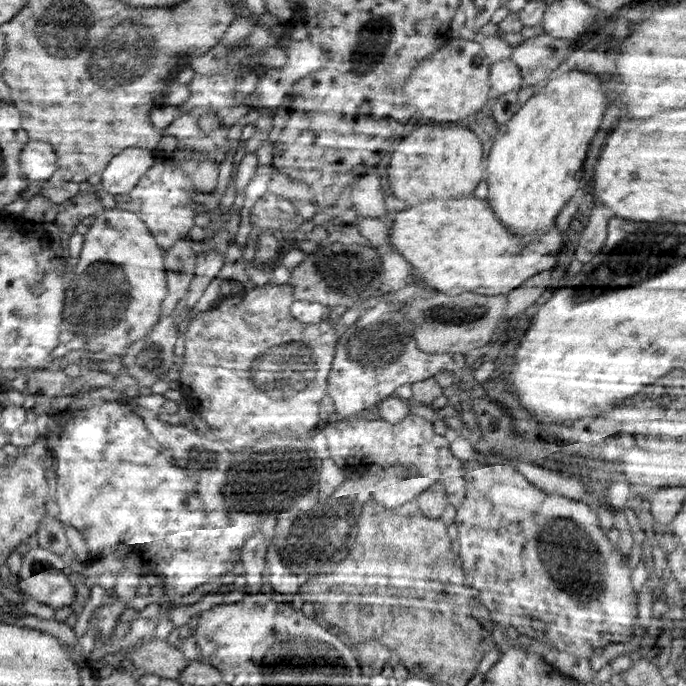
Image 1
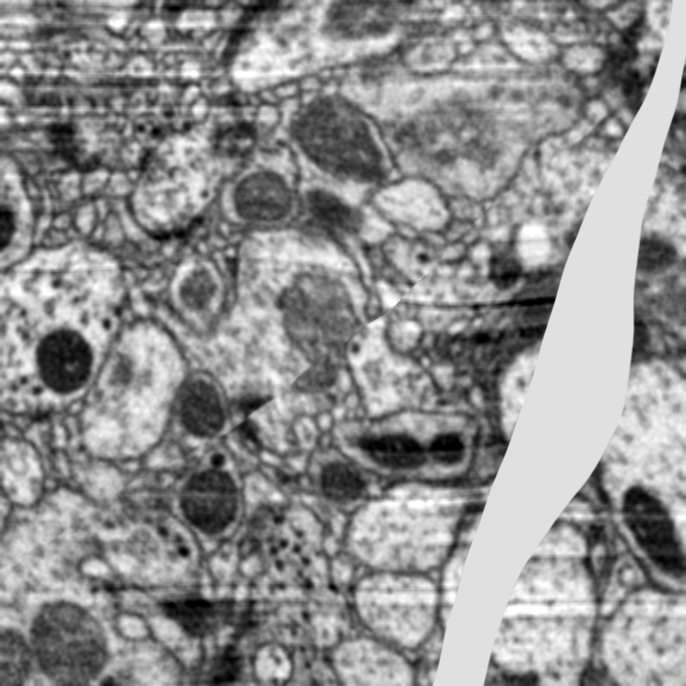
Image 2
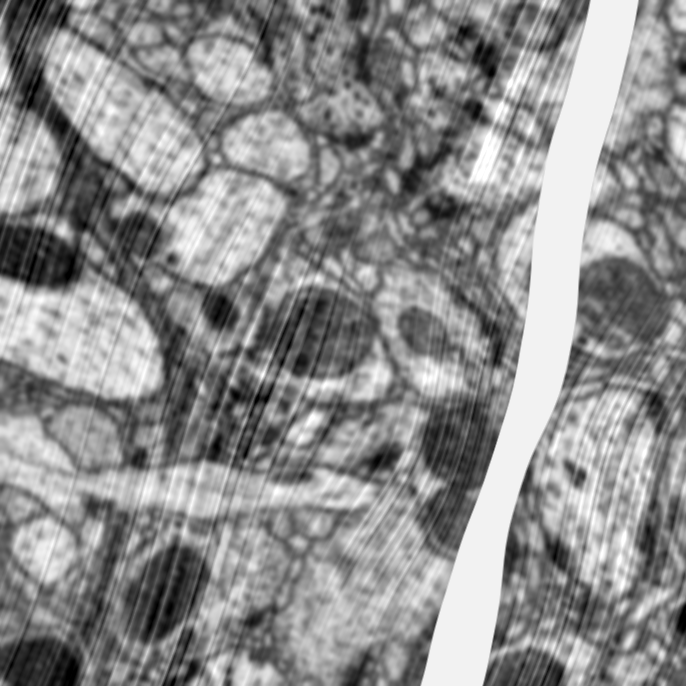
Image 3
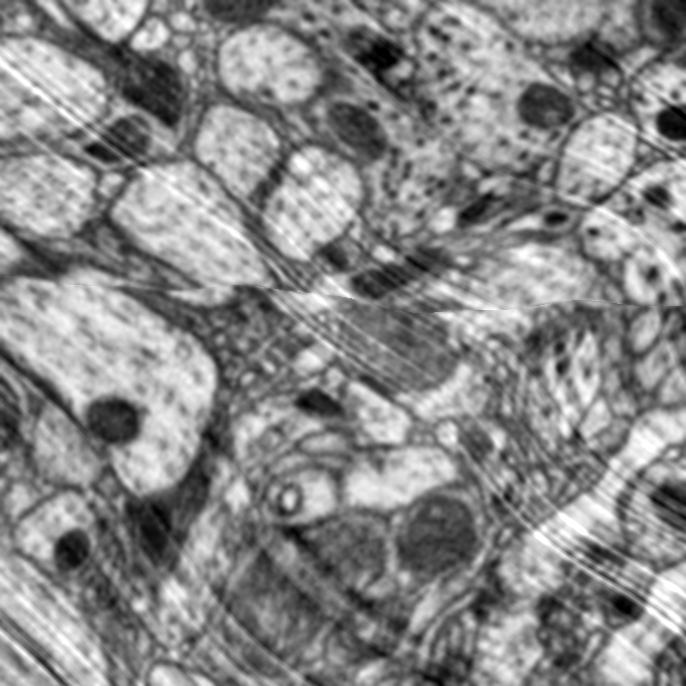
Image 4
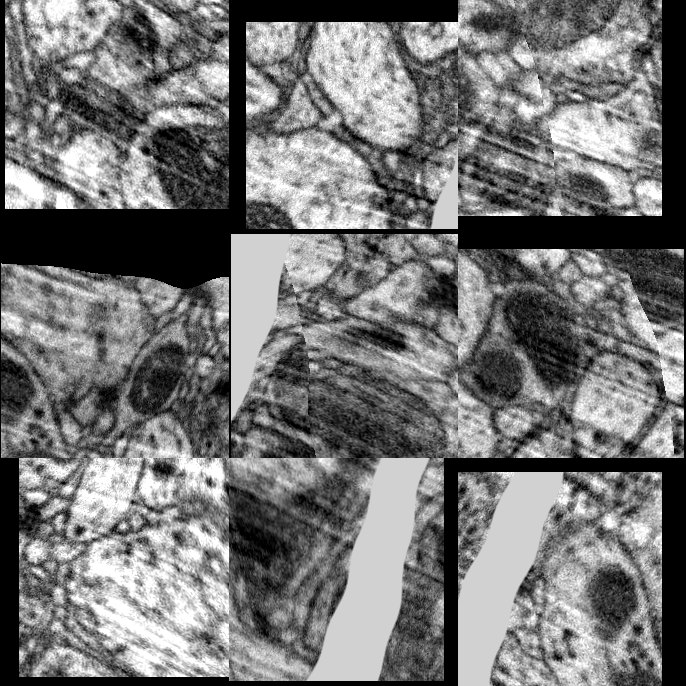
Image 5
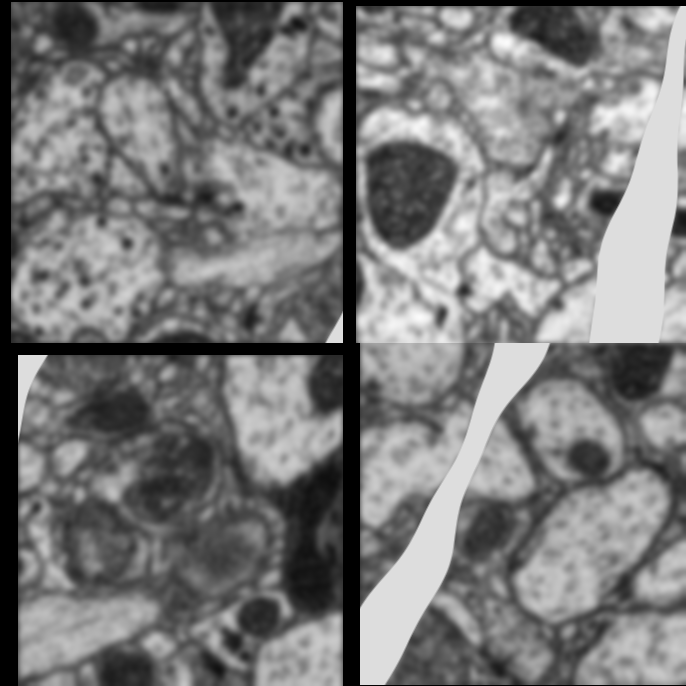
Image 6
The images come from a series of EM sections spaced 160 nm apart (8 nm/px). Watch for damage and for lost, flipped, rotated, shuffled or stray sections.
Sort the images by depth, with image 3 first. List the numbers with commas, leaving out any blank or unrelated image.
3, 1, 2, 4, 5, 6

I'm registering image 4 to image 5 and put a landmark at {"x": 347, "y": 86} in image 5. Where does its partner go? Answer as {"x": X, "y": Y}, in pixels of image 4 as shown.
{"x": 211, "y": 265}

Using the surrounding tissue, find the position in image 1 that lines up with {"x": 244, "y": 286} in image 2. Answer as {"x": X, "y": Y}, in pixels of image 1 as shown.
{"x": 195, "y": 375}

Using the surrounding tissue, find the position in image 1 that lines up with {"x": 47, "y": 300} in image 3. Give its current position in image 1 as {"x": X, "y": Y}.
{"x": 652, "y": 297}

